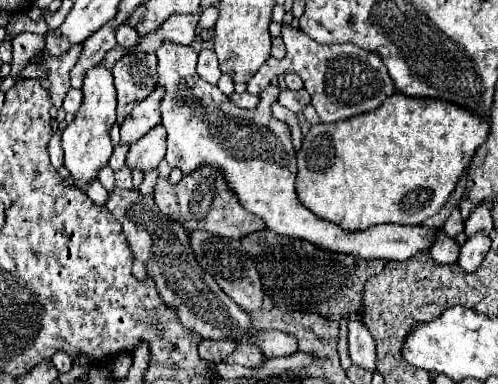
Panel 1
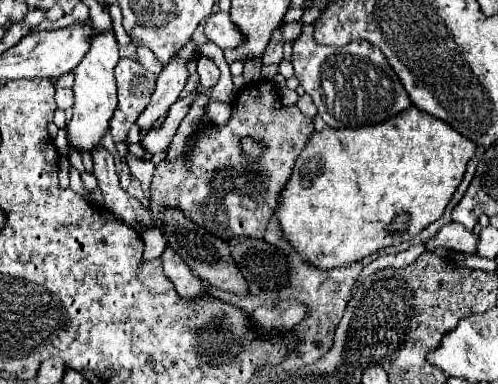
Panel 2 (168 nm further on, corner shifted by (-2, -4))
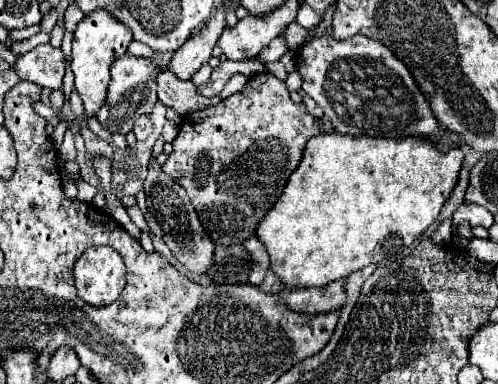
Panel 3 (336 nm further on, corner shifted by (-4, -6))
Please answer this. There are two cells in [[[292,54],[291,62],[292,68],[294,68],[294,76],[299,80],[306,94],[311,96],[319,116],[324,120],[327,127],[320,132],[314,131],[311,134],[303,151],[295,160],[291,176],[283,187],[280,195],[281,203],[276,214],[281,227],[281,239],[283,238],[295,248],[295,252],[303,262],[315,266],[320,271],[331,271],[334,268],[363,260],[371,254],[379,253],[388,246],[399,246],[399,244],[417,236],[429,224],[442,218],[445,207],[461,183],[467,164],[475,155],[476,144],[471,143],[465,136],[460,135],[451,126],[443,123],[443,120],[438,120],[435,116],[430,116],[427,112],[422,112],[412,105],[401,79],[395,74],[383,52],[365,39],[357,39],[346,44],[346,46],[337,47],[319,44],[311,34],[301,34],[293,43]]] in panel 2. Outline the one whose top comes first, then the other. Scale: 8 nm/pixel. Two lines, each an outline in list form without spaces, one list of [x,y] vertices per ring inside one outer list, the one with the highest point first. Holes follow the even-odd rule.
[[[301,34],[293,43],[292,54],[294,76],[311,96],[327,127],[351,129],[381,124],[412,105],[383,52],[365,39],[337,47],[319,44],[311,34]]]
[[[414,105],[391,120],[387,120],[377,125],[362,126],[351,129],[334,129],[326,127],[320,132],[314,131],[307,140],[303,151],[295,160],[291,176],[280,195],[281,203],[277,210],[277,220],[281,227],[281,239],[289,242],[295,252],[301,257],[303,262],[315,266],[320,271],[331,271],[334,268],[343,267],[347,264],[363,260],[371,254],[379,253],[388,246],[399,246],[403,242],[411,240],[417,236],[421,230],[443,217],[445,207],[451,201],[453,193],[460,185],[463,175],[466,172],[467,164],[474,157],[476,144],[453,130],[451,126],[438,120],[435,116],[430,116],[427,112],[422,112]]]

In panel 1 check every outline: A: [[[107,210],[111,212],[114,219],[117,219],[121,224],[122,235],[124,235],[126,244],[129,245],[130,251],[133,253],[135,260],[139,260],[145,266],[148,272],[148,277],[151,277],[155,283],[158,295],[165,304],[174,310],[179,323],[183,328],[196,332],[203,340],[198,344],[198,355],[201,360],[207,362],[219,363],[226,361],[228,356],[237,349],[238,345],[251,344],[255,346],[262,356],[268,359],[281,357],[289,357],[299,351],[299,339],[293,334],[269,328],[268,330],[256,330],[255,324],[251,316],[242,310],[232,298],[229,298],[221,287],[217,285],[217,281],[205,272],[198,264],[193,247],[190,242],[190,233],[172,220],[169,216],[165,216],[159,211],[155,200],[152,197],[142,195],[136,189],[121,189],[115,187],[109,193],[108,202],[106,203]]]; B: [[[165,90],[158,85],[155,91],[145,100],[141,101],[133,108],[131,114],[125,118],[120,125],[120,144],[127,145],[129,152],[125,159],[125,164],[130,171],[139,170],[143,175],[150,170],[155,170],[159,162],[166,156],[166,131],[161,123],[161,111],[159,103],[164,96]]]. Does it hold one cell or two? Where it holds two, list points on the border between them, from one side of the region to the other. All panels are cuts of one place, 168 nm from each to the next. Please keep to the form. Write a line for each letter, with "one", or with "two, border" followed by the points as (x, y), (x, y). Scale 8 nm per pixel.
A: two, border (203, 339), (229, 339), (237, 345)
B: two, border (159, 123), (144, 135), (129, 147)

